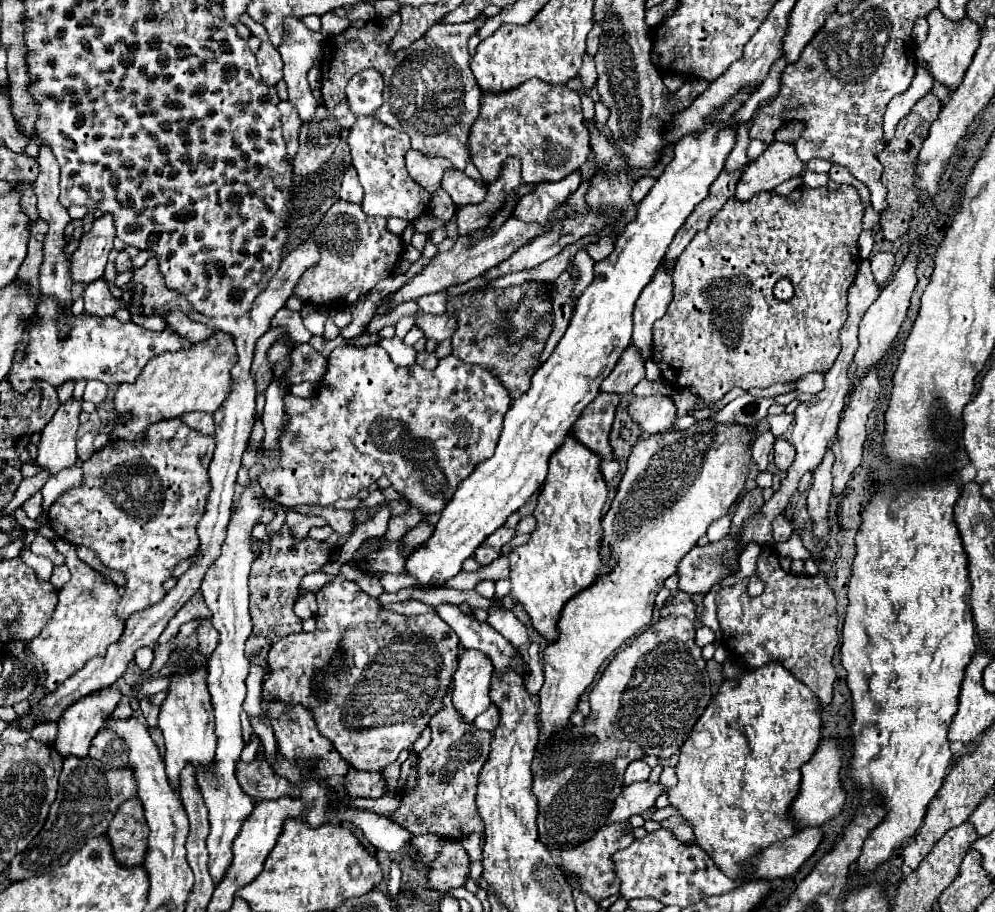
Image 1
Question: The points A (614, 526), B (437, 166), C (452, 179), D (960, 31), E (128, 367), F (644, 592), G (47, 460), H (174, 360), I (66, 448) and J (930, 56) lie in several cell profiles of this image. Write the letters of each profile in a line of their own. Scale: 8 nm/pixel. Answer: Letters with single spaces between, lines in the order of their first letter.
A F
B
C
D J
E
G I
H

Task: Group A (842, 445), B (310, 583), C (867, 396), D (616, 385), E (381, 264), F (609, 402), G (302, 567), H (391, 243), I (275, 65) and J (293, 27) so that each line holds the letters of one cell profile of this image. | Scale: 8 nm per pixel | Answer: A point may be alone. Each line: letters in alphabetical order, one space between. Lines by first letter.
A C
B
D
E H
F
G
I
J

